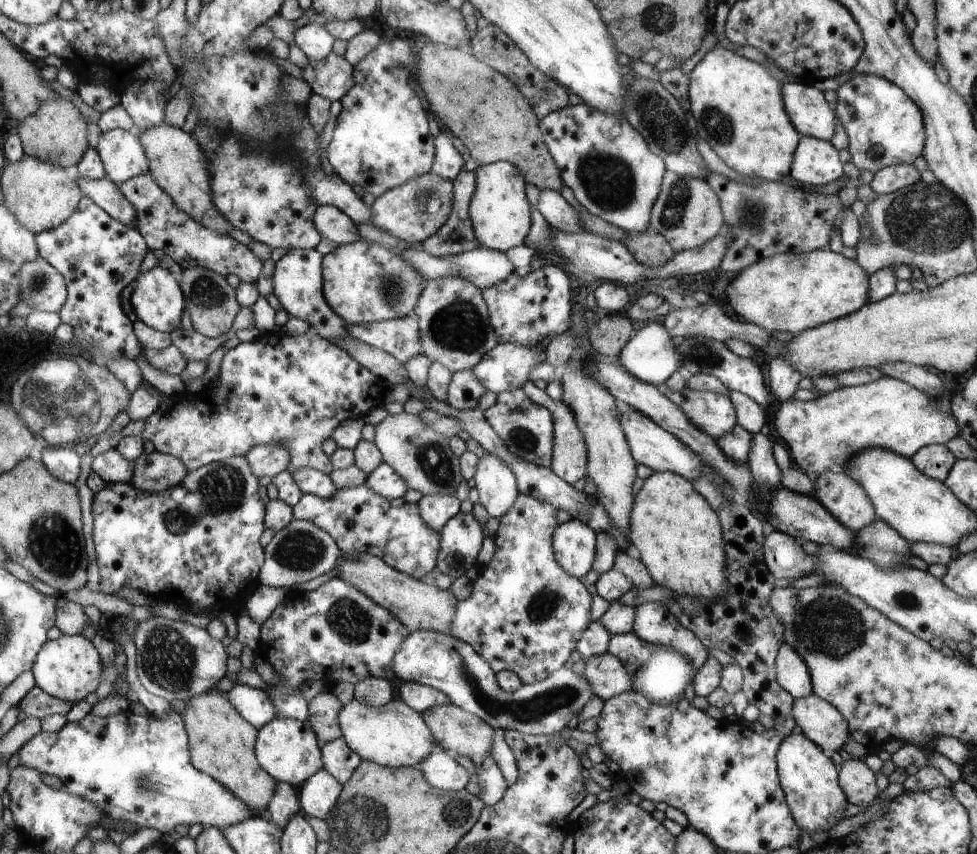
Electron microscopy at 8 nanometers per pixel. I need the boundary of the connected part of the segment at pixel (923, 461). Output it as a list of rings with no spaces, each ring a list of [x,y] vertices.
[[[928,445],[916,451],[911,459],[926,476],[944,482],[957,458],[944,445]]]

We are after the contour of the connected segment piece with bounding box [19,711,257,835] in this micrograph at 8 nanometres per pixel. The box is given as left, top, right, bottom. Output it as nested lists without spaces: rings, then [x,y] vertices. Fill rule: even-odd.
[[[131,711],[107,717],[88,713],[81,721],[66,723],[58,732],[50,734],[41,730],[28,742],[21,743],[20,749],[20,765],[57,776],[69,793],[95,804],[114,820],[126,820],[139,828],[156,828],[163,835],[178,824],[191,826],[198,822],[204,827],[216,825],[223,829],[257,816],[246,801],[191,763],[190,738],[183,715],[176,711],[171,711],[166,718],[138,715]]]

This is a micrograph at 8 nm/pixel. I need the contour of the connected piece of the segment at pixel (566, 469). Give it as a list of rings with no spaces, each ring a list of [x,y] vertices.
[[[530,380],[521,388],[536,404],[549,408],[554,417],[555,450],[550,468],[564,482],[573,484],[587,474],[587,446],[574,413],[562,401],[555,401]]]

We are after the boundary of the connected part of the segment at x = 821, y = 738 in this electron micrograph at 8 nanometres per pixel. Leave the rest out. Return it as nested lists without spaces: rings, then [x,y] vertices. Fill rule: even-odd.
[[[813,692],[808,693],[808,696],[793,700],[791,715],[797,724],[797,730],[817,747],[823,751],[842,752],[842,746],[849,738],[848,725],[832,704]]]

